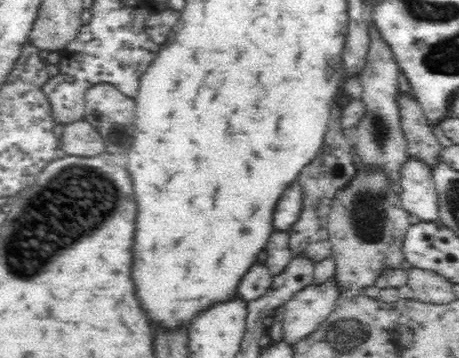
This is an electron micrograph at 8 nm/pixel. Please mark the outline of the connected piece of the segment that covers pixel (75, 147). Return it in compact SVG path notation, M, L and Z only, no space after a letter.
M82 120L64 126L63 135L58 140L62 155L96 156L108 152L102 133L91 124Z

